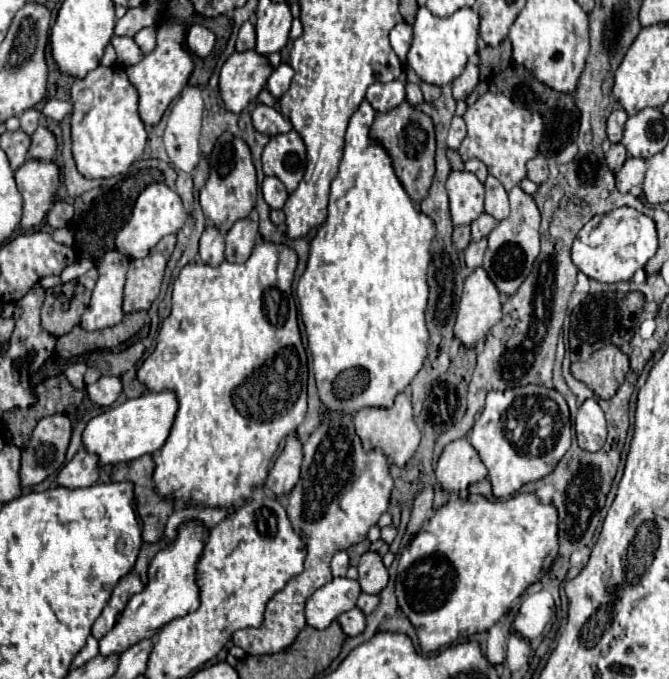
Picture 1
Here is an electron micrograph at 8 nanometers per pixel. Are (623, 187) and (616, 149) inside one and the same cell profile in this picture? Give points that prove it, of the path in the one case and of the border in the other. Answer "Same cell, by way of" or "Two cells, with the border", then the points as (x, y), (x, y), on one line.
Two cells, with the border (614, 173), (617, 173), (619, 172), (619, 170), (621, 170), (623, 164), (625, 164), (628, 157)

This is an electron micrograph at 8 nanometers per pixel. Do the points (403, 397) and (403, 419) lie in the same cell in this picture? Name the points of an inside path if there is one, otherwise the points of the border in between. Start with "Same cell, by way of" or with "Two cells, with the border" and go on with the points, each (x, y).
Same cell, by way of (404, 408)

